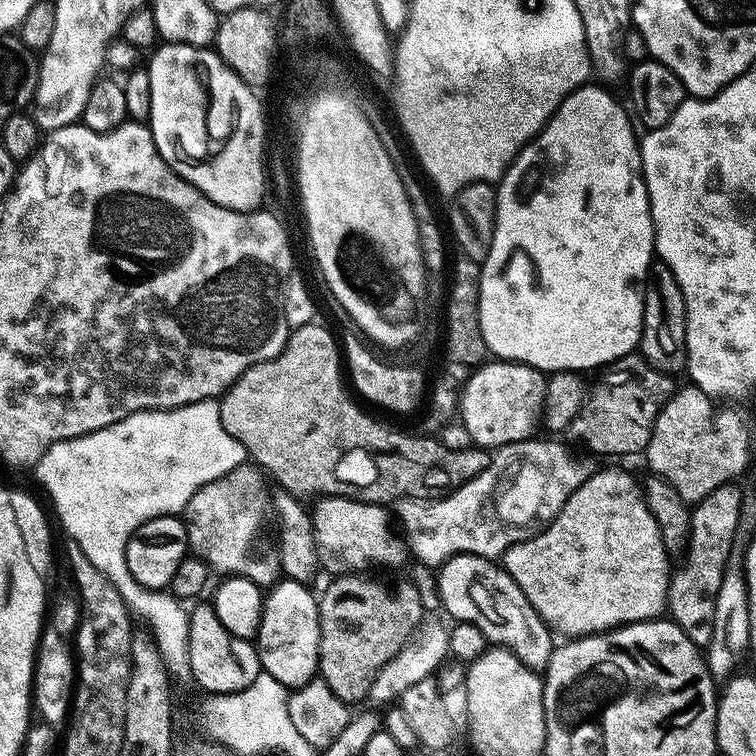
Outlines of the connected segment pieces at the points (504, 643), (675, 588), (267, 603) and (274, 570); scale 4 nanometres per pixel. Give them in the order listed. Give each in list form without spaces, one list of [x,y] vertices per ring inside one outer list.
[[[465,552],[450,557],[438,568],[440,574],[440,600],[444,608],[461,624],[473,624],[482,630],[489,645],[508,649],[529,668],[540,674],[552,657],[554,633],[530,606],[526,594],[510,578],[499,563],[486,556],[471,556]]]
[[[729,482],[718,486],[718,490],[710,490],[706,498],[695,501],[691,509],[692,521],[690,522],[690,534],[688,535],[688,546],[683,555],[684,565],[680,569],[673,571],[670,576],[668,586],[668,607],[670,619],[679,626],[690,639],[701,646],[707,646],[712,641],[712,631],[714,630],[714,606],[718,602],[718,590],[722,586],[724,571],[728,565],[728,560],[734,555],[732,543],[740,529],[740,517],[744,510],[745,489],[739,488],[739,483]]]
[[[281,579],[265,595],[262,622],[254,641],[261,669],[289,690],[317,679],[320,670],[320,601],[310,589],[297,580]]]
[[[245,462],[233,472],[202,486],[185,506],[182,519],[188,526],[189,549],[221,577],[241,576],[261,586],[272,586],[281,579],[280,545],[274,535],[274,496],[268,493],[265,473],[259,467]]]

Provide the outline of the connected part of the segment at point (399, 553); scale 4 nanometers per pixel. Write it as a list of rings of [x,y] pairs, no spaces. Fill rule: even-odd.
[[[326,496],[311,513],[312,530],[316,534],[316,547],[321,553],[333,556],[345,564],[352,574],[364,574],[377,564],[380,568],[400,568],[410,553],[405,541],[394,527],[393,517],[387,507],[365,504],[363,500],[349,500],[346,496]]]

